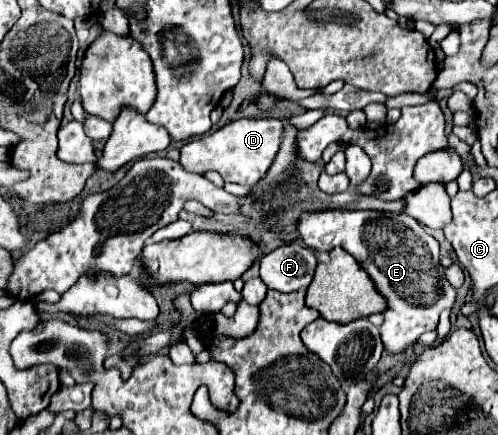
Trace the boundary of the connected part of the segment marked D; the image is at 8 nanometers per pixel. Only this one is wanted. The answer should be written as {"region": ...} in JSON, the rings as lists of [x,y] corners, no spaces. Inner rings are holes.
{"region":[[[239,119],[215,133],[189,141],[181,147],[181,165],[191,173],[217,171],[225,183],[255,185],[271,167],[283,135],[283,123],[277,119]]]}

